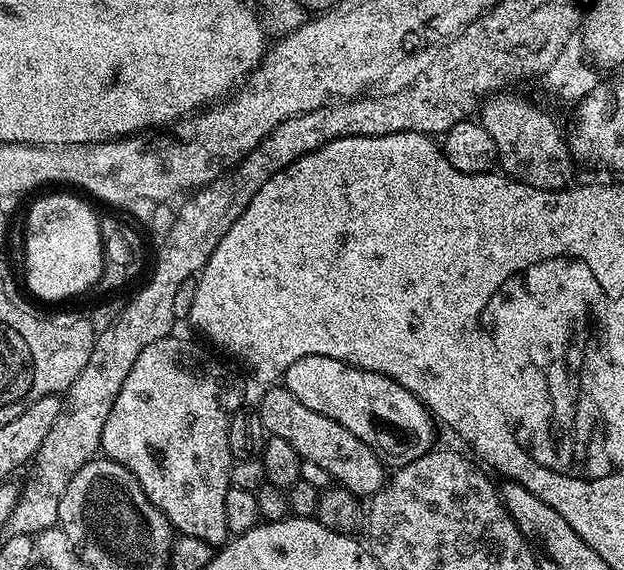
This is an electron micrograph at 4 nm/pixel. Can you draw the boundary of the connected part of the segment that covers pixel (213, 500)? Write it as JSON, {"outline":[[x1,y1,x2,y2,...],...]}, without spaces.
{"outline":[[176,338,159,339,154,341,154,345,146,345,146,349,142,349,142,353,138,353,138,361,134,361,134,369,130,369,130,373,126,373,126,381,122,381,122,390,118,393,118,397,110,409,110,417,106,417,106,425,102,429,100,438,100,449,107,458,117,459,123,467,130,469,130,473,134,473,134,477,138,477,146,497,150,497,152,504,172,522,173,528,179,534,198,537,198,541,206,541,216,549,227,543,230,538,226,525,226,493,230,486,234,460,228,444,228,430,232,416,242,407,240,387,236,384,235,377,218,360,211,359,202,348,195,347,190,340]]}

